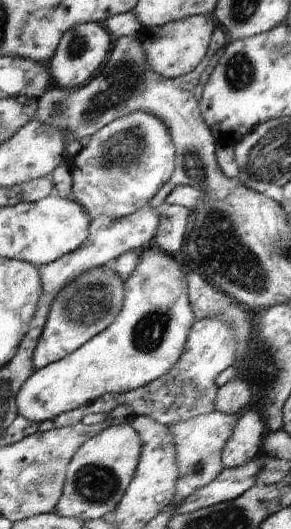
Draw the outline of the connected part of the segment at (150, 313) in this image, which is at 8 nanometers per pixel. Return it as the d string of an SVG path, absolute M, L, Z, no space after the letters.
M155 246L143 249L138 268L124 281L122 310L112 324L62 360L34 371L16 395L17 412L44 422L75 410L106 394L140 388L172 368L180 358L195 323L186 274L169 253Z

